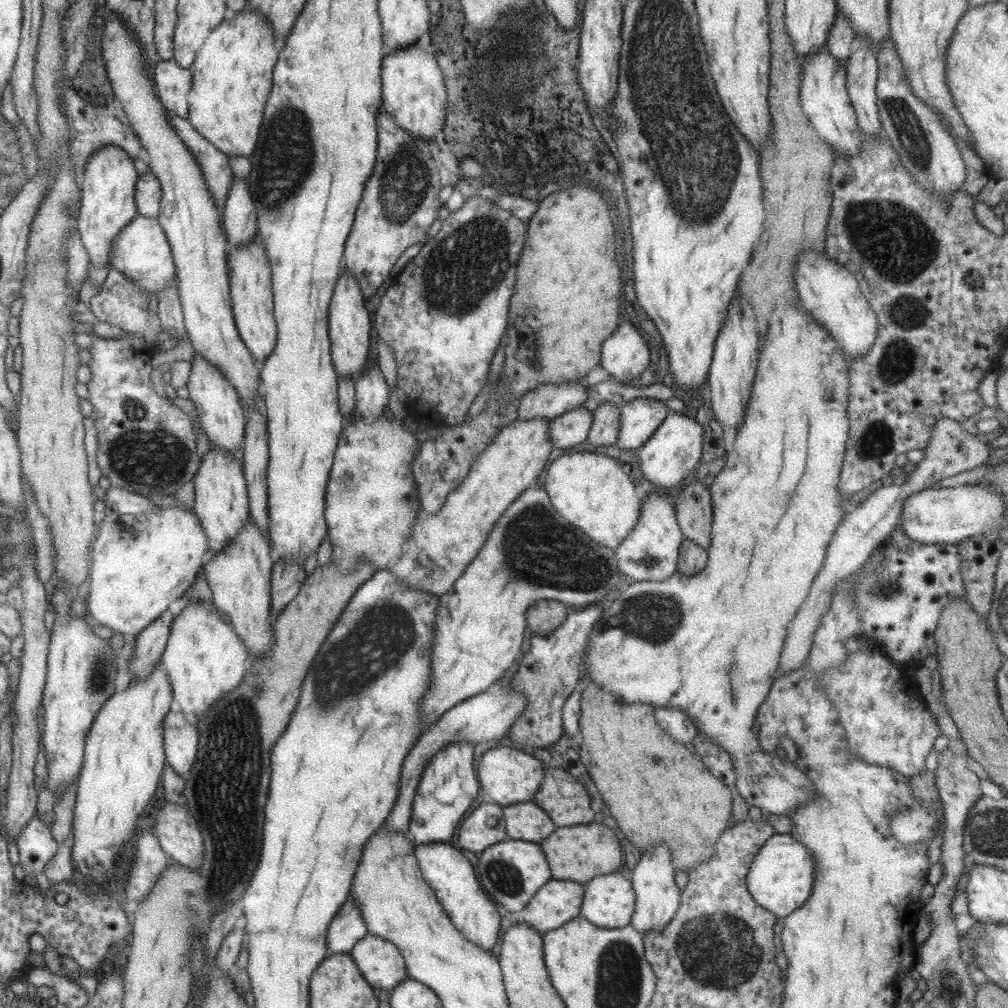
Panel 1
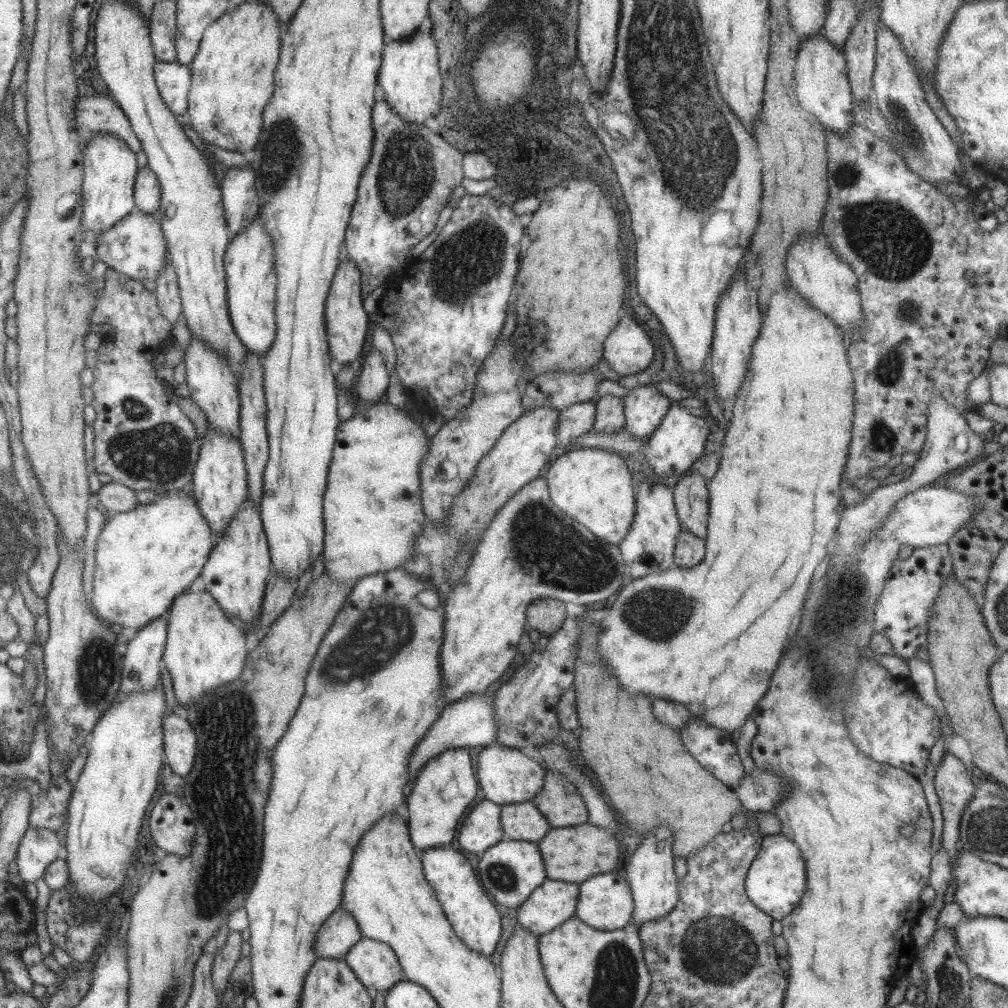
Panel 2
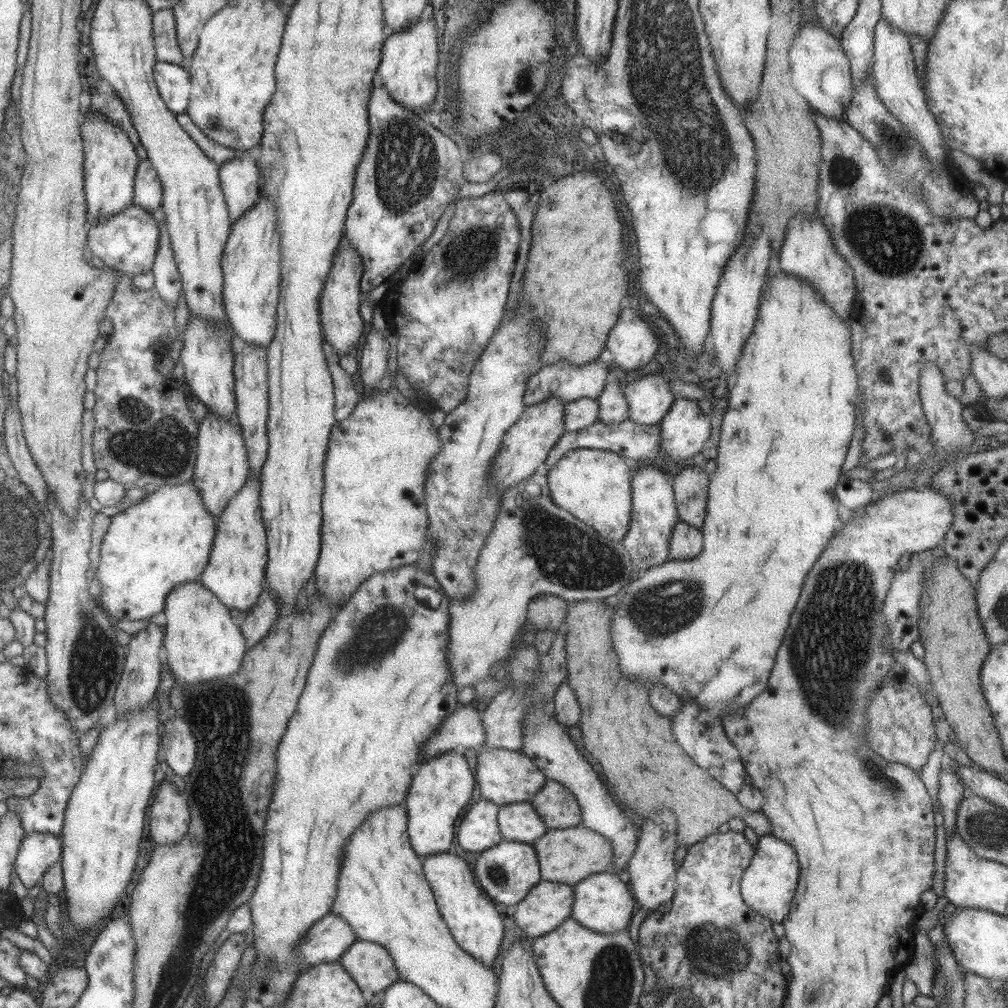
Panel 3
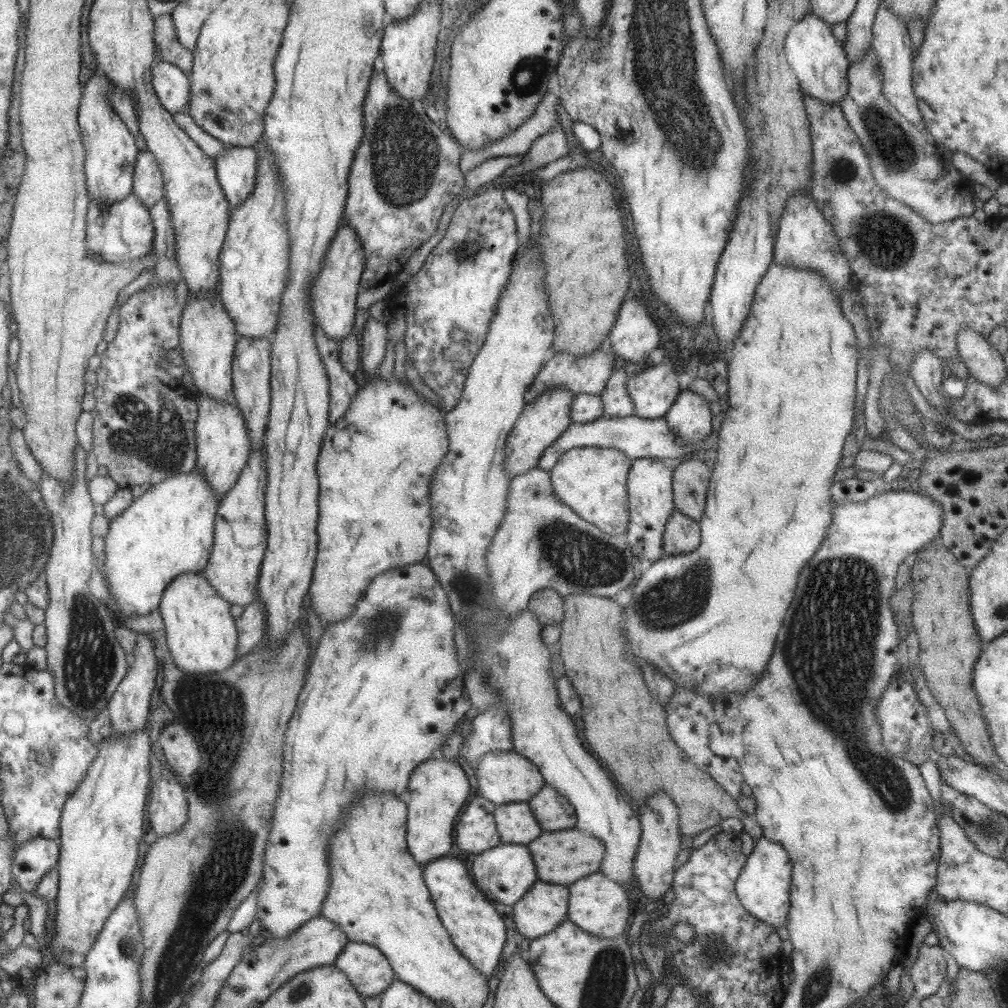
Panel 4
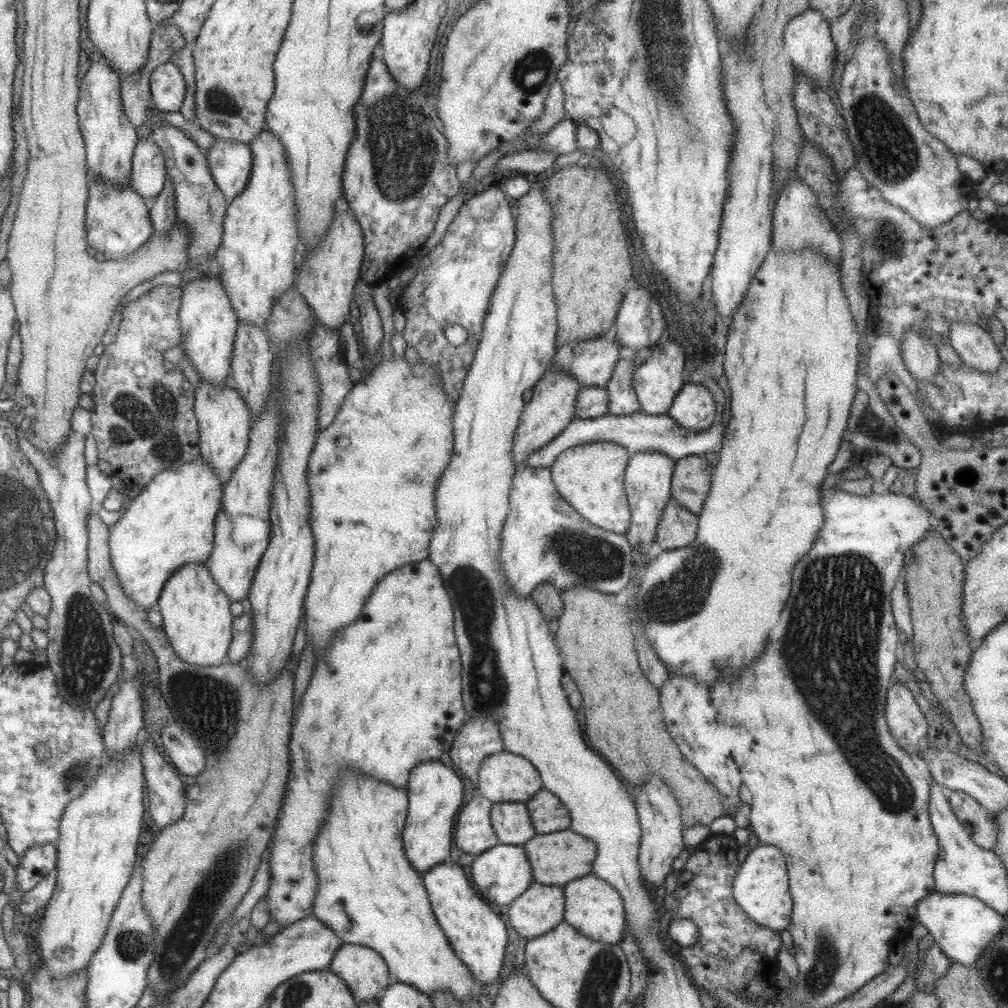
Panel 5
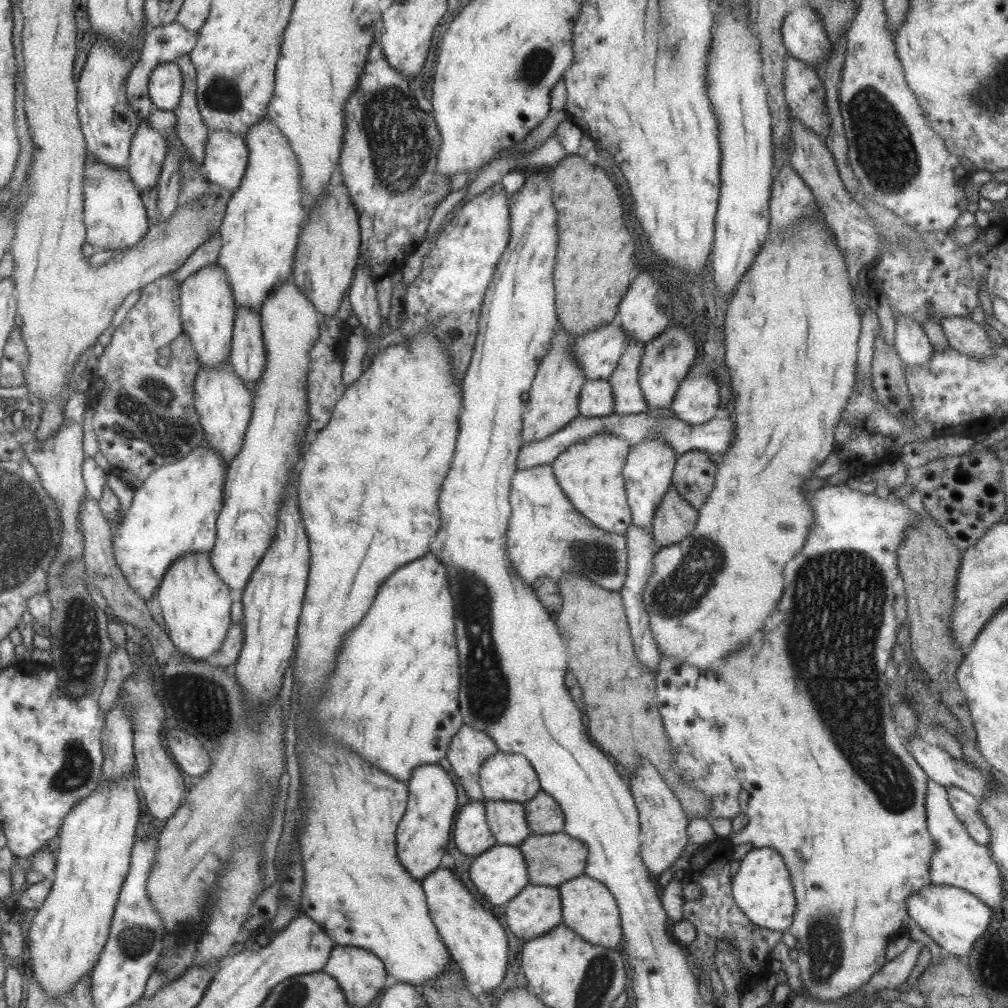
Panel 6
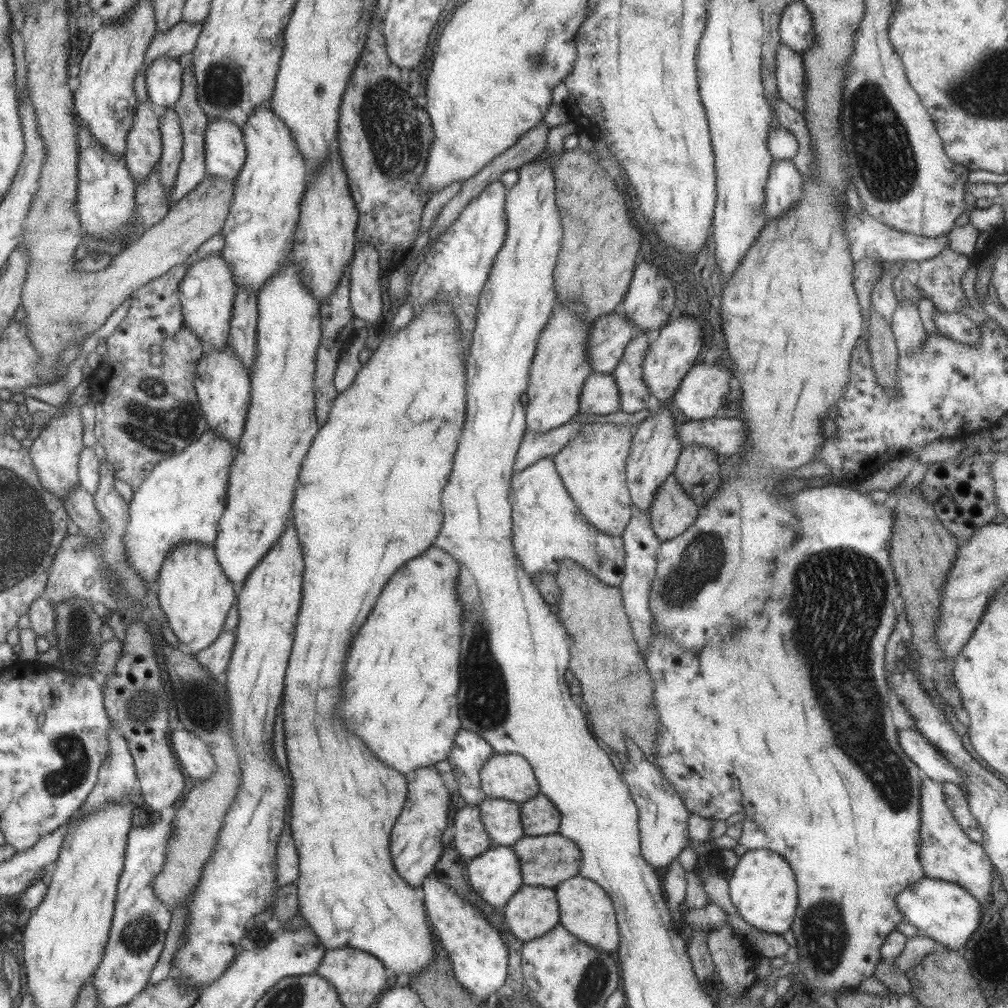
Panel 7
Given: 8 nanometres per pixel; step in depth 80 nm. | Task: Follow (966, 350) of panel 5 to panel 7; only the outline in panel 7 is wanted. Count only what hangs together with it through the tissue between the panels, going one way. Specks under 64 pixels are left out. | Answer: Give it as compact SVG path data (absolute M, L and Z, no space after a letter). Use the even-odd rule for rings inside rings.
M935 309L932 314L932 321L939 333L955 342L966 345L978 343L977 325L959 311L941 312Z

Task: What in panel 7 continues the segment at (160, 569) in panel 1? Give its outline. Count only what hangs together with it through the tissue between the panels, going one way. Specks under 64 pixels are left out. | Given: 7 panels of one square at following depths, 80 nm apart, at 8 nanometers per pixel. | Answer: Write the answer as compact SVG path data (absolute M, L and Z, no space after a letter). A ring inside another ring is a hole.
M208 428L175 456L160 460L143 483L133 491L132 500L128 504L129 520L121 540L123 540L123 548L126 549L128 565L139 573L146 586L158 574L167 549L175 548L177 544L183 544L183 542L214 546L217 525L226 506L227 478L235 447L236 445L228 443L220 434Z

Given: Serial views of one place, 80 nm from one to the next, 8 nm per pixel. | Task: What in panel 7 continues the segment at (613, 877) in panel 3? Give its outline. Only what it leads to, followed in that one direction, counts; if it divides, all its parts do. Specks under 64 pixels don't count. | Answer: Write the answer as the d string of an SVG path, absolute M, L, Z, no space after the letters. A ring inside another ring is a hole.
M575 875L553 888L558 902L559 922L571 936L597 951L615 954L619 933L611 899L595 882Z

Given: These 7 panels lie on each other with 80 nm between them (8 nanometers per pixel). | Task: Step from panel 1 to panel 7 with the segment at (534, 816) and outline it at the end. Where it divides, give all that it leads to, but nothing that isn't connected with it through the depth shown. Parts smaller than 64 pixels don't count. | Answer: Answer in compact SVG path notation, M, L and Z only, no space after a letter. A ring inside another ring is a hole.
M485 797L479 804L479 818L493 845L514 845L523 835L520 805L502 798Z

